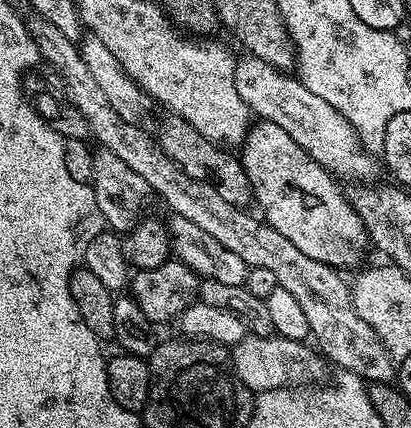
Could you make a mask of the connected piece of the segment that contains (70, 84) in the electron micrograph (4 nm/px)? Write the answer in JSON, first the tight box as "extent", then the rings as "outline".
{"extent":[27,16,394,384],"outline":[[[36,16],[30,17],[27,25],[44,65],[63,79],[68,101],[72,102],[75,108],[79,108],[79,112],[83,112],[83,117],[89,125],[92,141],[94,143],[97,141],[96,145],[100,149],[115,152],[115,156],[119,156],[119,160],[124,160],[133,171],[139,172],[139,176],[143,176],[143,180],[147,180],[150,191],[156,197],[158,194],[173,209],[172,213],[176,217],[191,220],[191,224],[203,228],[203,232],[207,236],[215,236],[215,240],[219,240],[219,244],[223,244],[223,248],[231,248],[231,252],[235,252],[235,256],[239,256],[239,260],[243,260],[249,267],[269,269],[277,277],[278,286],[287,288],[287,292],[291,292],[291,296],[295,296],[295,301],[303,308],[303,312],[307,316],[312,341],[316,343],[320,353],[332,365],[334,362],[334,367],[358,374],[369,384],[392,383],[394,381],[394,355],[390,354],[386,346],[381,343],[379,336],[371,328],[371,324],[367,324],[367,320],[363,320],[363,316],[359,316],[357,306],[353,302],[350,283],[344,282],[337,275],[340,273],[334,267],[323,264],[319,260],[311,260],[311,256],[299,252],[299,248],[295,248],[295,244],[291,244],[291,240],[287,240],[287,236],[283,236],[283,232],[275,232],[275,228],[271,228],[269,223],[260,217],[252,218],[248,214],[250,212],[248,209],[235,204],[227,204],[227,200],[223,200],[223,196],[219,196],[219,192],[215,192],[215,188],[211,188],[211,184],[191,180],[191,176],[187,176],[187,172],[183,172],[183,168],[179,168],[179,164],[175,164],[175,160],[171,160],[171,156],[167,156],[167,152],[158,148],[156,141],[146,131],[139,129],[135,124],[127,124],[127,120],[123,120],[123,116],[119,116],[119,112],[115,112],[115,108],[111,108],[111,103],[107,100],[107,92],[103,92],[103,88],[99,88],[95,75],[87,68],[74,39],[63,36],[63,32],[59,32],[59,28],[55,28],[55,24]]]}

